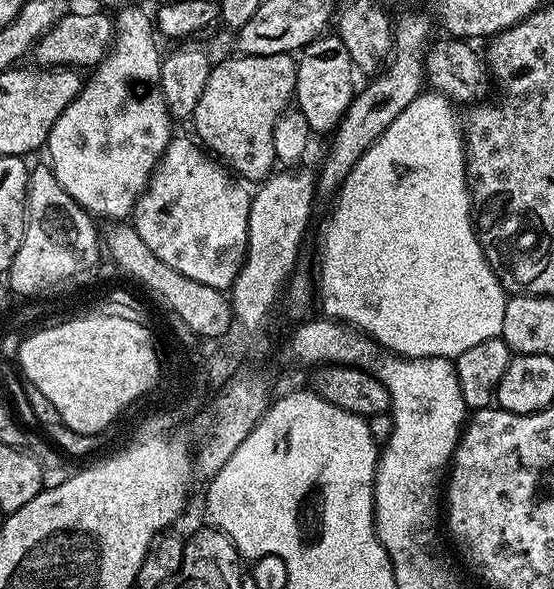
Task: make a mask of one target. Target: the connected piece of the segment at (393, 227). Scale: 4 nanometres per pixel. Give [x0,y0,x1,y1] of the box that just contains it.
[318,89,509,360]

